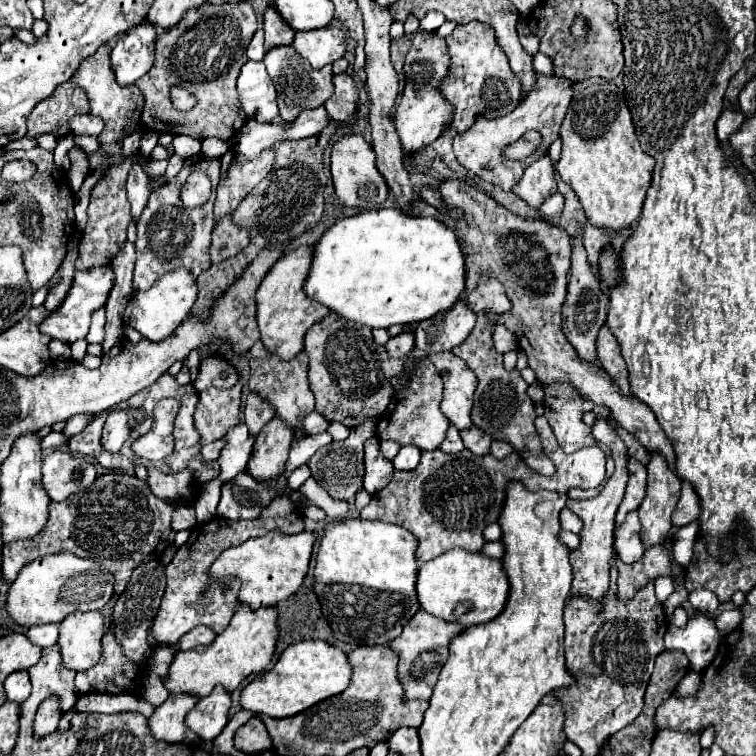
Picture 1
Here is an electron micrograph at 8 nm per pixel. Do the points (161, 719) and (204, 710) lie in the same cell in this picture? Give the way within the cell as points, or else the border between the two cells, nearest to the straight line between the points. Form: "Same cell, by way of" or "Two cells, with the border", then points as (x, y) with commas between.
Two cells, with the border (200, 698), (200, 701), (185, 717), (185, 723), (203, 741)

